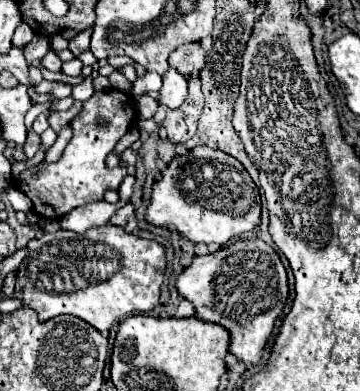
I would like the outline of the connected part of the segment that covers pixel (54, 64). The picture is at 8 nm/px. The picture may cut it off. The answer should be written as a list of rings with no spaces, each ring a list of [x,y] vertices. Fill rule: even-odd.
[[[50,50],[50,52],[42,58],[42,66],[44,66],[46,70],[50,70],[50,72],[60,72],[60,68],[62,68],[62,60],[60,60],[58,52]]]

